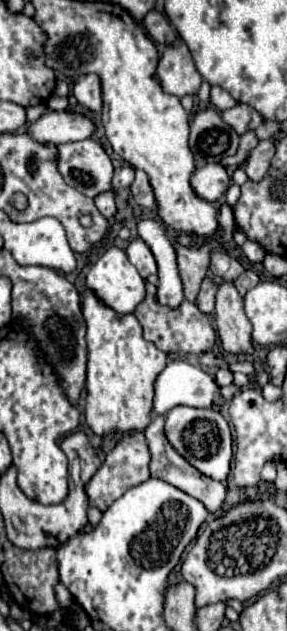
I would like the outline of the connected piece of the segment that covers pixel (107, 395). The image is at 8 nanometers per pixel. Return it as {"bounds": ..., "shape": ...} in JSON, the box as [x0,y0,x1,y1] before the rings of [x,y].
{"bounds":[82,288,168,436],"shape":[[[90,288],[82,294],[82,314],[86,320],[86,424],[98,436],[112,432],[144,430],[152,420],[154,380],[168,364],[168,354],[144,340],[142,326],[134,314],[118,316]]]}

